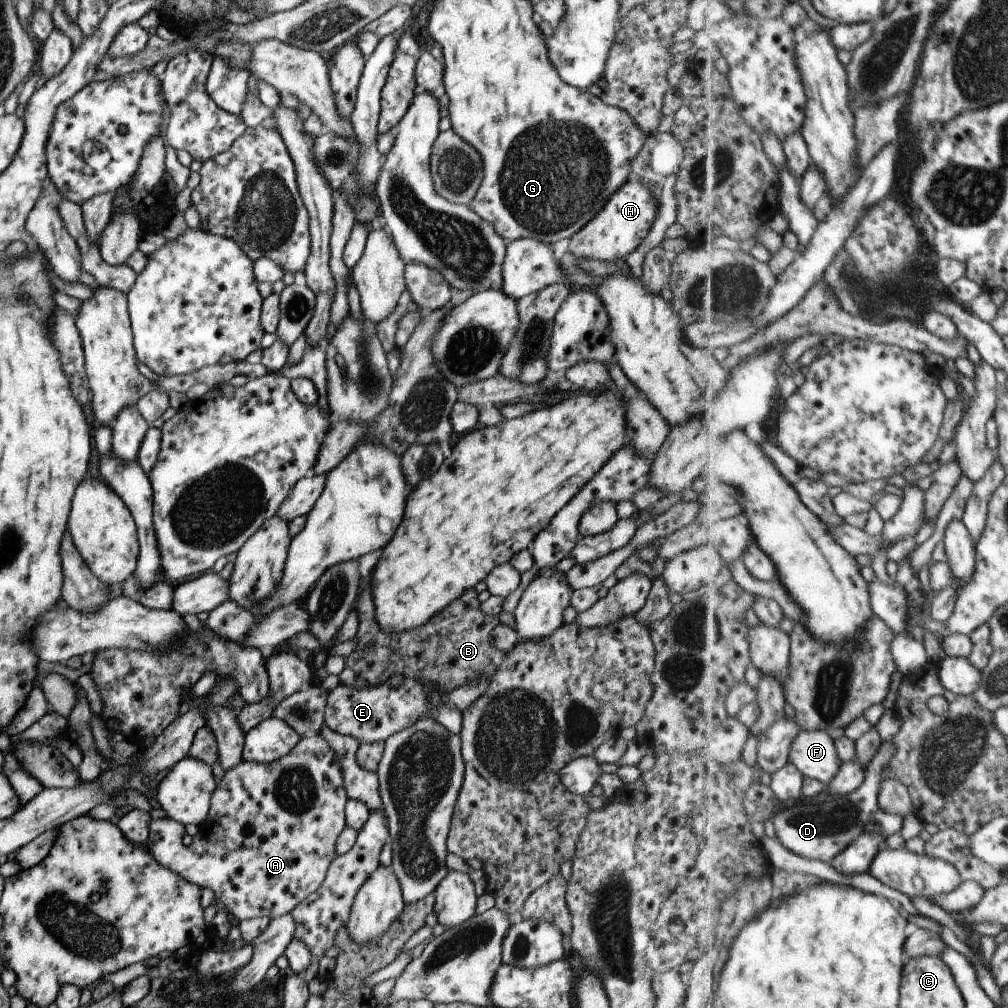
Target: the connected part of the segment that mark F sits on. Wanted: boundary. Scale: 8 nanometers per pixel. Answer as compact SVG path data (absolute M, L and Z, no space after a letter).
M802 730L793 743L791 761L805 776L829 787L844 763L838 754L837 741L826 731Z

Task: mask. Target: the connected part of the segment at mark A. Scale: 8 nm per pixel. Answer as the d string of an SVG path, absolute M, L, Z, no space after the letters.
M319 734L304 736L290 754L272 764L243 760L232 770L225 771L214 789L204 825L194 836L194 844L182 846L186 835L184 824L165 816L151 819L145 845L164 868L202 889L210 888L215 900L238 920L258 917L274 920L291 914L298 904L322 886L328 867L337 856L336 840L347 825L347 799L340 760L333 758L328 742Z

